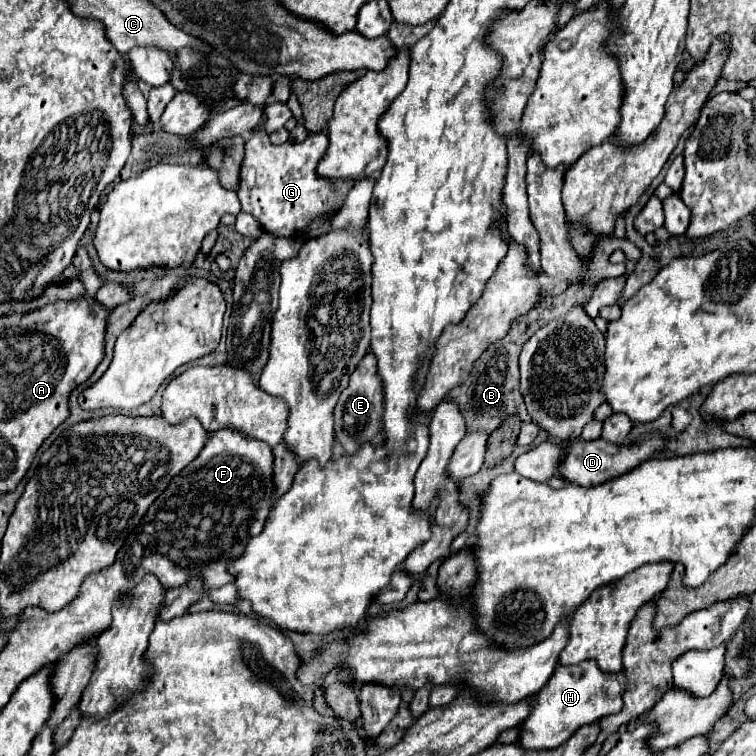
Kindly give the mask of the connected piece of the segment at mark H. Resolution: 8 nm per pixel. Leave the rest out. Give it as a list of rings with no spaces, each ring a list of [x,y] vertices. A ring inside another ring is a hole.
[[[587,659],[581,665],[559,665],[533,705],[533,713],[521,725],[519,743],[525,749],[553,749],[563,745],[581,725],[595,723],[605,715],[619,713],[623,707],[623,693],[609,697],[605,691],[607,673],[597,667],[597,661]]]

